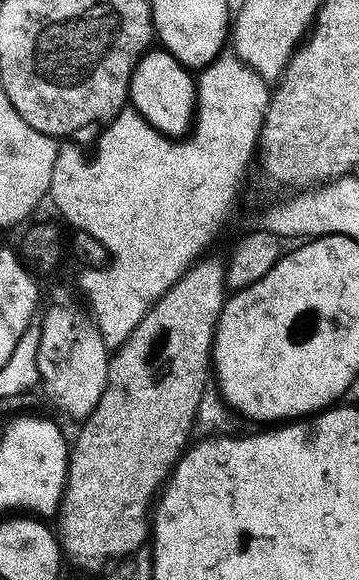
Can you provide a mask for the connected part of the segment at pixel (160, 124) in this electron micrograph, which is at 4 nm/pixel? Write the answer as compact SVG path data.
M150 50L135 66L129 83L128 103L132 111L140 114L156 132L162 132L170 138L184 137L192 129L197 111L197 84L194 73L169 52Z

